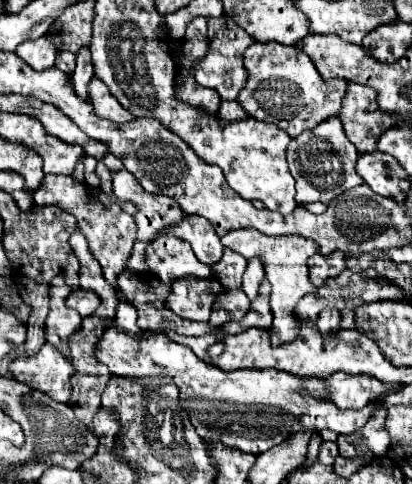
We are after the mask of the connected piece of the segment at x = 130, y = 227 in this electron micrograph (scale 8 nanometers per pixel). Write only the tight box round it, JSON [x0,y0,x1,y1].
[34,175,136,289]

